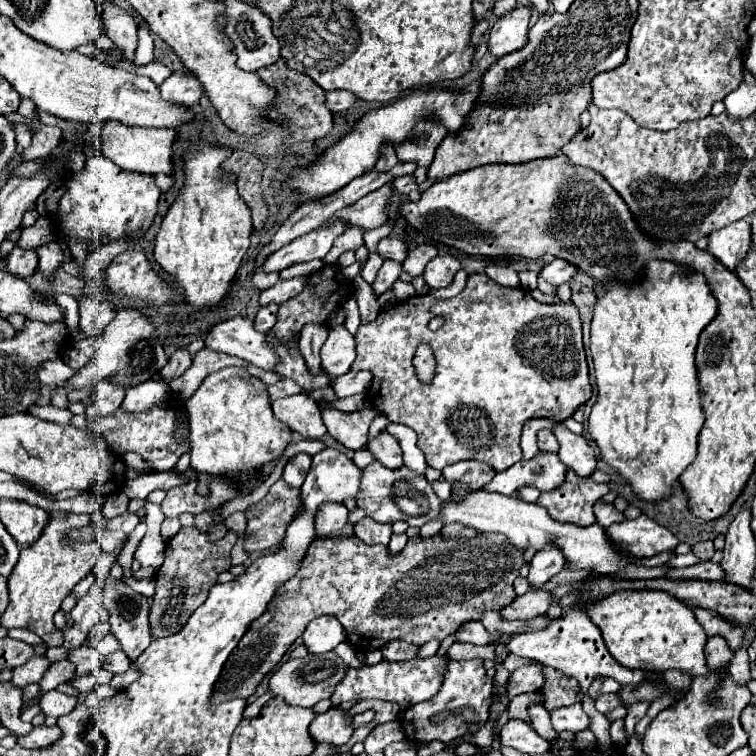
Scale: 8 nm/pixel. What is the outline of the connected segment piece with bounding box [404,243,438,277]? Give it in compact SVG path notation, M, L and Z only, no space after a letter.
M416 245L412 247L412 251L408 253L406 261L404 261L404 271L408 271L412 277L416 275L422 275L424 271L424 265L438 255L438 249L434 245Z

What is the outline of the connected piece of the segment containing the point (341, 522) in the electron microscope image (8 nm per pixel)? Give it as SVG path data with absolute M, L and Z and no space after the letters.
M322 505L316 515L318 537L340 535L340 529L348 523L348 509L344 505Z

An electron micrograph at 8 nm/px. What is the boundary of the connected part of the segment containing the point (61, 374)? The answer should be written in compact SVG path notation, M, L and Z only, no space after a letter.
M48 359L38 367L38 381L48 385L48 387L56 387L56 385L64 385L64 381L68 381L68 377L72 377L76 371L68 365L64 365L60 359Z

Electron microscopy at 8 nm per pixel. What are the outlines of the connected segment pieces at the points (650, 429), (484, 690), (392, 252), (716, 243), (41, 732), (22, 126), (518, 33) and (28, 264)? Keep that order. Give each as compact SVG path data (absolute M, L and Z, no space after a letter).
M652 261L644 285L636 285L636 289L628 289L628 285L604 285L604 289L606 293L598 297L592 317L590 351L598 395L588 417L588 433L600 449L600 459L632 487L638 499L658 503L672 495L674 483L696 457L704 407L694 353L698 335L714 319L718 303L702 273L672 261Z
M480 659L448 661L440 691L432 699L416 703L404 711L402 715L404 735L414 743L428 743L434 739L448 743L454 737L472 733L486 723L490 695L492 695L492 681L486 677Z
M384 237L378 241L376 245L376 253L384 259L396 259L396 261L404 261L408 247L404 241L400 239L392 239L392 237Z
M736 221L724 229L712 233L708 243L708 251L724 263L730 271L738 267L738 263L748 255L752 245L752 229L748 221Z
M38 725L30 733L26 733L24 737L18 737L18 745L20 747L28 747L28 749L36 749L36 747L50 745L52 741L56 741L56 737L60 737L60 729L58 727Z
M14 123L16 129L16 141L20 143L20 147L28 147L30 139L32 139L32 131L28 129L26 123Z
M514 9L502 15L488 33L488 53L502 57L518 51L528 41L530 9Z
M14 247L8 261L8 271L12 275L18 275L18 277L32 277L34 271L36 271L36 265L38 265L38 257L34 251L26 251L26 249L20 249L20 247Z

